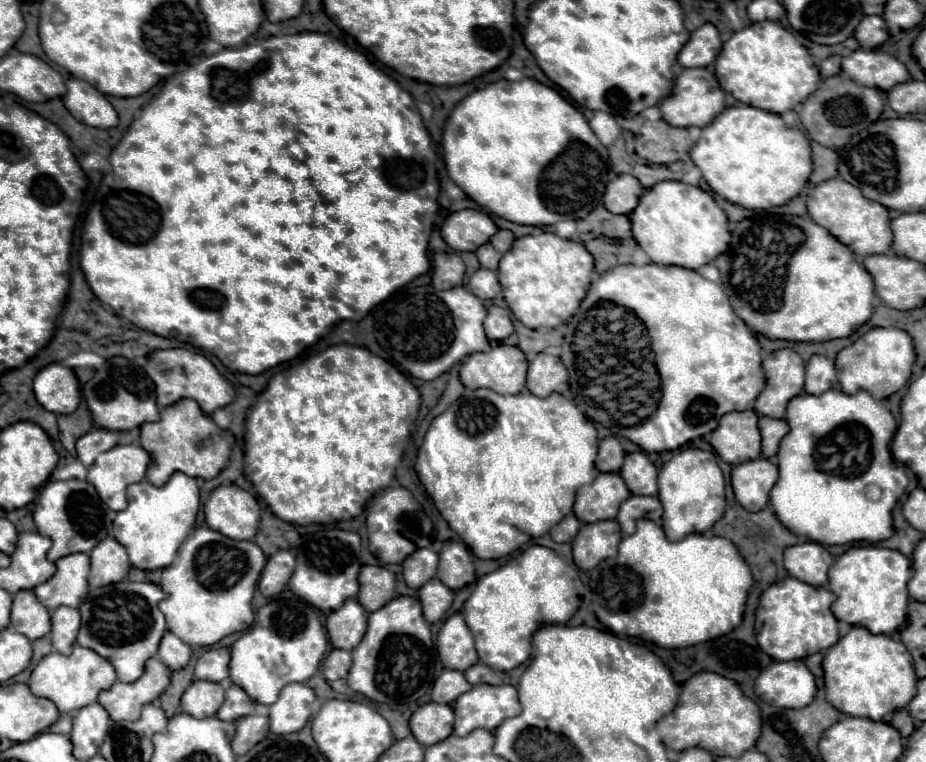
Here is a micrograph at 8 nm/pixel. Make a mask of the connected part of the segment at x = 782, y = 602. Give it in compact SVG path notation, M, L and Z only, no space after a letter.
M792 576L774 582L762 592L756 610L758 646L774 660L796 660L828 650L840 638L838 620L830 612L832 602L834 594L830 590L802 584L802 580L794 580Z

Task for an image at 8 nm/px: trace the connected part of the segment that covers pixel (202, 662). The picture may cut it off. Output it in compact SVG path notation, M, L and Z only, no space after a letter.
M228 648L206 650L198 658L198 662L194 666L194 674L200 680L222 682L228 678L228 662L230 662L230 650Z

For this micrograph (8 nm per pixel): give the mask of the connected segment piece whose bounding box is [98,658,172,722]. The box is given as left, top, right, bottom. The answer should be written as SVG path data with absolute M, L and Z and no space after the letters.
M150 658L144 666L144 674L130 684L116 682L110 692L100 692L98 702L106 708L114 722L138 720L144 704L154 702L170 684L172 670L158 658Z

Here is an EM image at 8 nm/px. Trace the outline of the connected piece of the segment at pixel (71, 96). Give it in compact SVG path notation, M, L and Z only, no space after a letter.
M70 78L66 82L66 88L68 92L64 96L64 104L76 120L96 128L114 128L118 124L116 110L94 86L84 80Z

